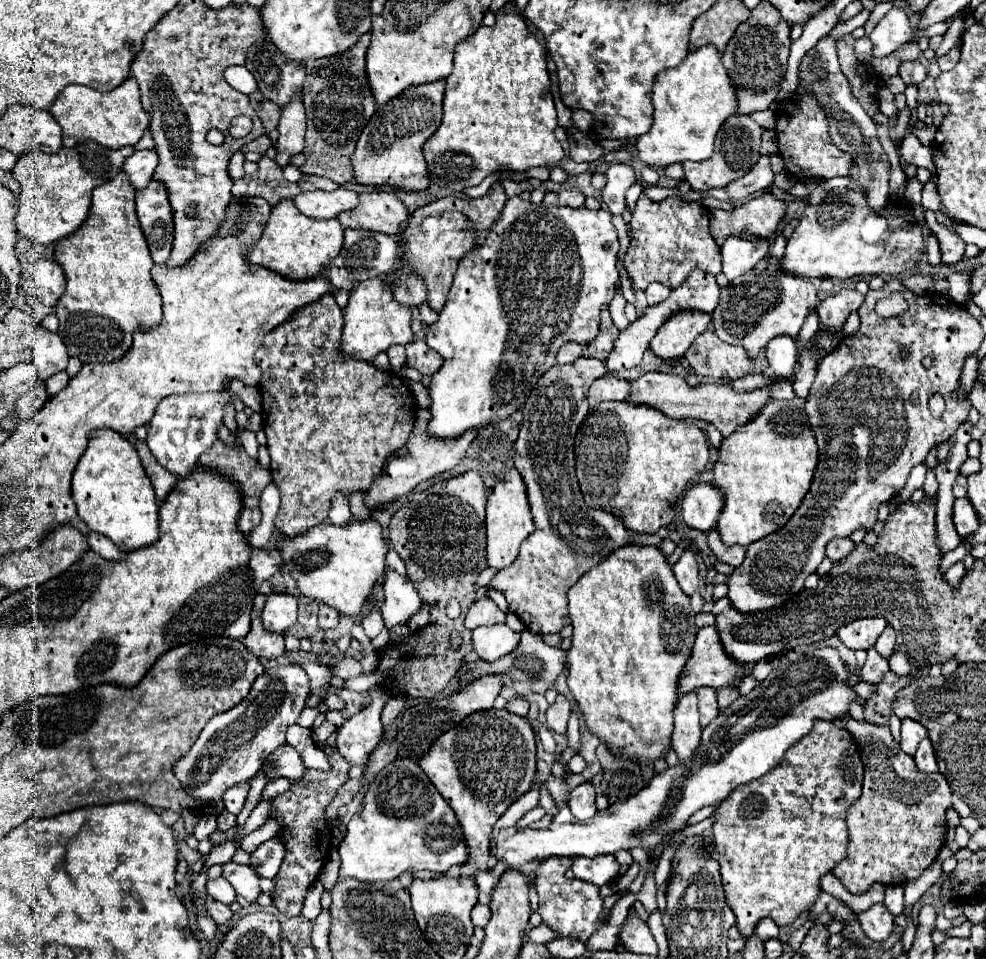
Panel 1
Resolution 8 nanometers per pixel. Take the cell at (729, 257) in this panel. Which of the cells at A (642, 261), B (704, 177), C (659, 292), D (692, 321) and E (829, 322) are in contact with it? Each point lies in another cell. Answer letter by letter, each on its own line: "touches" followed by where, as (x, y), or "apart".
A: touches (721, 259)
B: apart
C: apart
D: apart
E: apart

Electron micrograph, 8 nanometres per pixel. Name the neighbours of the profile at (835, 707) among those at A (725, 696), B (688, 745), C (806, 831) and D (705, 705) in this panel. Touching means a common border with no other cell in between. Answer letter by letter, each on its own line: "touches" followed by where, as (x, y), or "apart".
A: touches (731, 704)
B: touches (694, 751)
C: touches (782, 757)
D: touches (712, 719)

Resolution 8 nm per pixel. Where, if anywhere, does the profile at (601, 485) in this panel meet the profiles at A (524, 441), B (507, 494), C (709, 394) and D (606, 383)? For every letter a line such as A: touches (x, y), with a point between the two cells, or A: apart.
A: touches (579, 486)
B: apart
C: touches (662, 412)
D: touches (608, 400)

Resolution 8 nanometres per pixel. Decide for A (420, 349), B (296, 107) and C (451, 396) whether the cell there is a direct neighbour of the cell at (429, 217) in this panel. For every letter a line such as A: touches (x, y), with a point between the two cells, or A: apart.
A: apart
B: apart
C: touches (470, 251)

